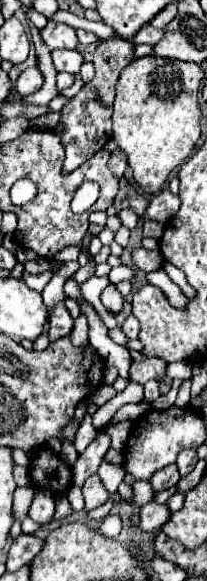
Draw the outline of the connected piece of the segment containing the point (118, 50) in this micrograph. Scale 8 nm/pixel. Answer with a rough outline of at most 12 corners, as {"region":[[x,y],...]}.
{"region":[[99,38],[95,78],[61,108],[63,170],[111,138],[115,84],[133,44]]}

